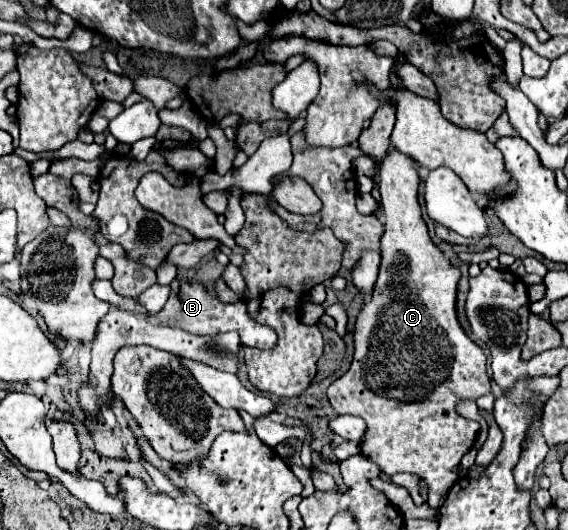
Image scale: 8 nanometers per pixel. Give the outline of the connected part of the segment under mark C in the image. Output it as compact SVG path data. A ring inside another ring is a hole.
M393 148L379 164L379 190L385 216L385 232L381 236L381 266L379 280L371 292L369 302L363 304L357 326L355 326L355 358L351 368L335 380L327 398L337 414L359 416L367 422L367 434L361 444L361 454L375 462L381 472L397 474L409 472L417 474L429 486L429 506L439 508L451 486L457 482L457 466L473 448L475 436L479 432L479 422L463 418L455 406L459 400L477 400L491 392L491 382L485 370L483 350L463 332L455 314L455 296L459 270L443 256L437 244L431 240L427 222L421 214L419 204L419 184L421 176L415 160L411 156ZM413 348L421 354L421 362L409 360L407 350Z

